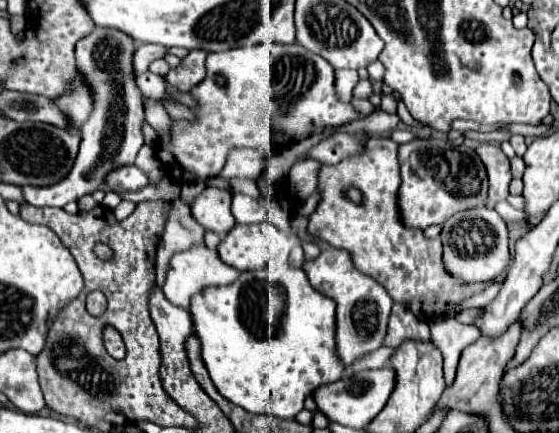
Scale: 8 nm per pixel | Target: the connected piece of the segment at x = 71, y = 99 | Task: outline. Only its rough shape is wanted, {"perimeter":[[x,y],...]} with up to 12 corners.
{"perimeter":[[77,75],[73,91],[55,99],[73,129],[91,113],[91,93]]}

